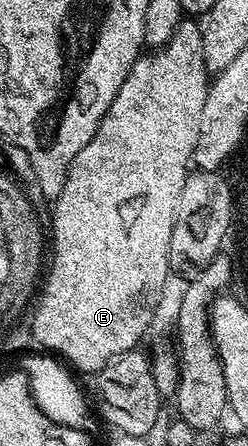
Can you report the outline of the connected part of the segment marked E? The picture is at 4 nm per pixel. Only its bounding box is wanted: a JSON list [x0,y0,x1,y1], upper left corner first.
[35,21,209,373]

